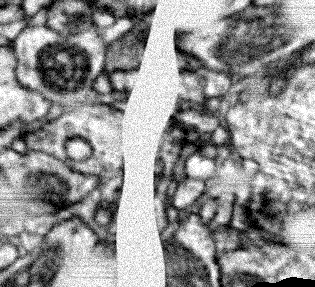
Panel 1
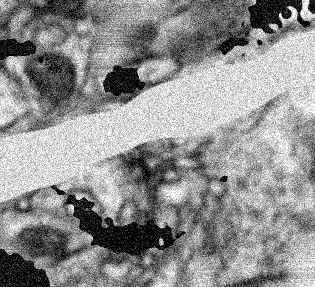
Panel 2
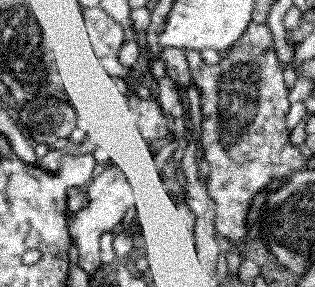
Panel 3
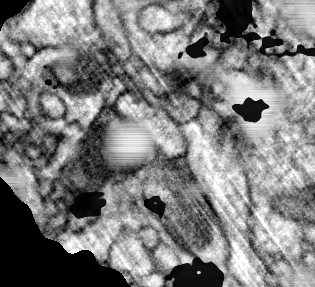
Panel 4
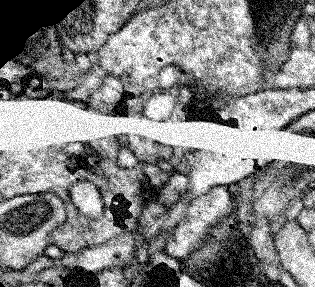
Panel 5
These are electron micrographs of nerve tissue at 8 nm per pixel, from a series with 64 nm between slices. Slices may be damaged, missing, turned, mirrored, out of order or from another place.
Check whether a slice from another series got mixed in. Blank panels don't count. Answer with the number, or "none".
3

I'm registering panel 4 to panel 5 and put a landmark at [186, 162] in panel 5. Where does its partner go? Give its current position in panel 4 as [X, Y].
[209, 114]

